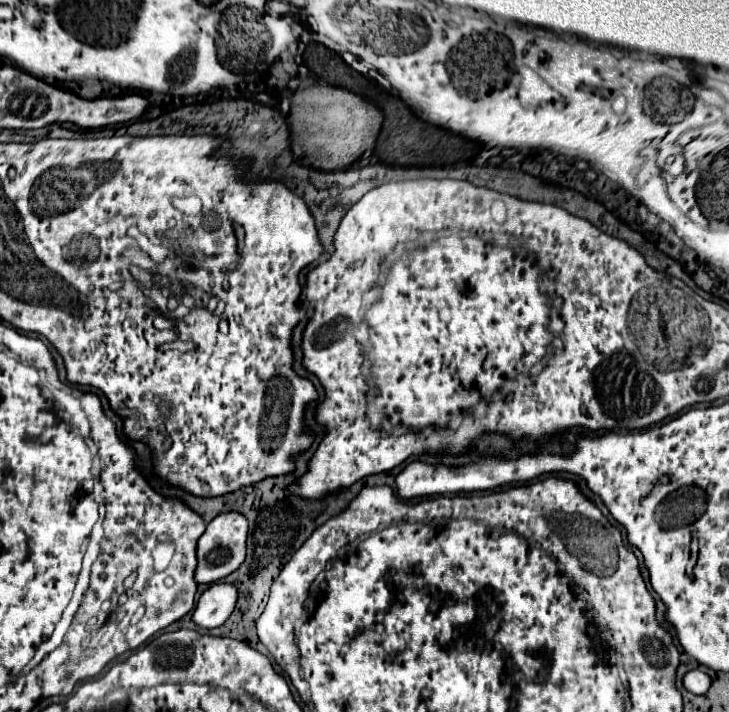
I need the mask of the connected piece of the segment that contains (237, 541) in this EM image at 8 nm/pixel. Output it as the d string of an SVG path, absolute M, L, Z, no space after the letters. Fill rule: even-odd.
M223 512L215 516L207 530L201 534L197 542L197 570L195 570L195 582L197 584L213 584L221 578L235 572L243 558L245 558L245 540L247 540L247 518L239 512Z

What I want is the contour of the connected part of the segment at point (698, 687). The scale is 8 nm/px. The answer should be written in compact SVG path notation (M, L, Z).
M691 670L683 676L683 686L693 694L705 694L711 686L711 678L701 670Z

